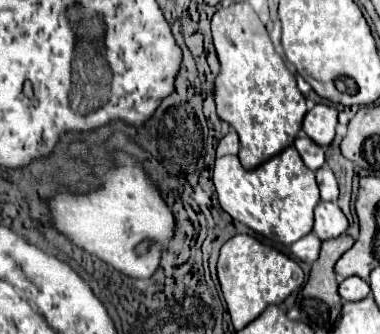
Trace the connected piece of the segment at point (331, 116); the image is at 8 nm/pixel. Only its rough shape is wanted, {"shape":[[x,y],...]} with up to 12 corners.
{"shape":[[317,104],[303,132],[319,146],[335,138],[337,110]]}

